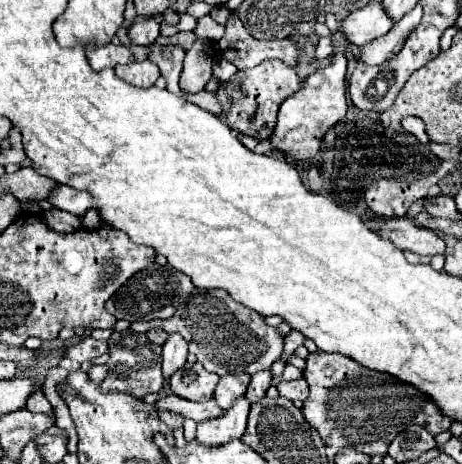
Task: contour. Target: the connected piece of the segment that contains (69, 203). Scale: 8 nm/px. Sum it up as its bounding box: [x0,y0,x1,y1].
[48,184,94,216]

